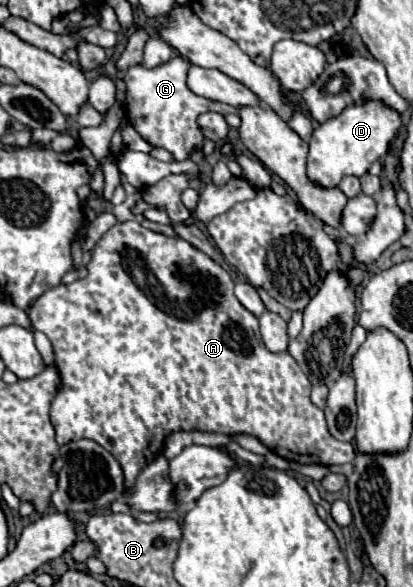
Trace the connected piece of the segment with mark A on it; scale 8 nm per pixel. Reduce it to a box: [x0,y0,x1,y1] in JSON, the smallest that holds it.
[28,222,356,486]

